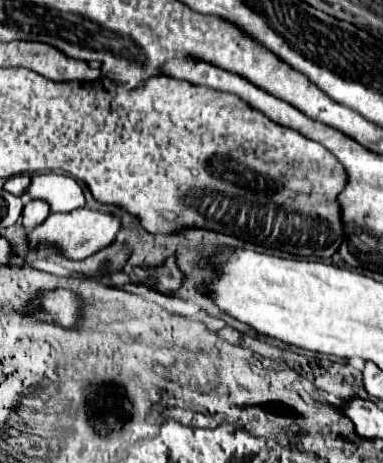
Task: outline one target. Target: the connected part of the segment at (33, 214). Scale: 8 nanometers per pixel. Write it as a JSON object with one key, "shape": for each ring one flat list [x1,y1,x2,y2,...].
{"shape":[[31,199,27,205,25,205,25,209,23,209,23,227,25,229,35,229,35,227,39,227,47,217,49,217,49,213,51,213,51,209,47,207,47,203,43,203,41,199]]}

